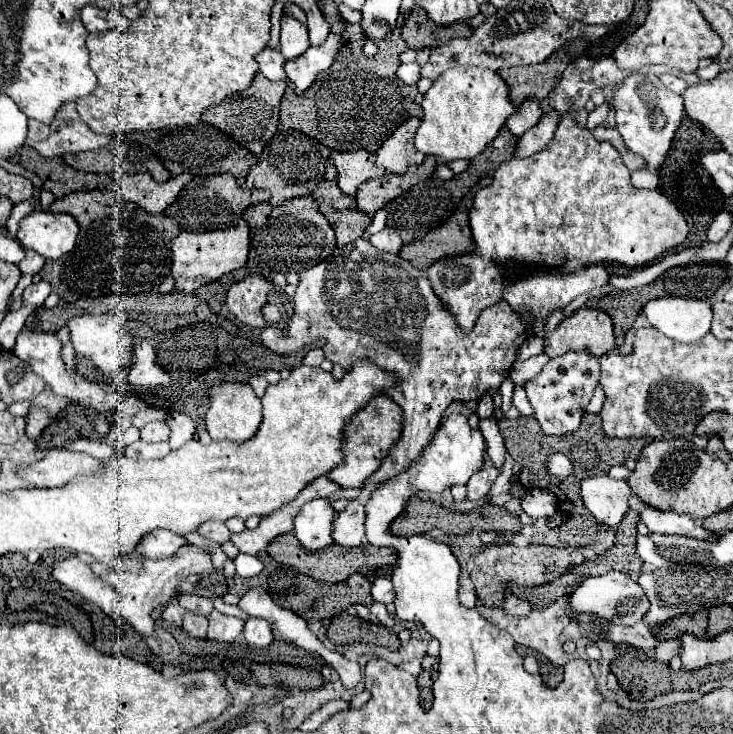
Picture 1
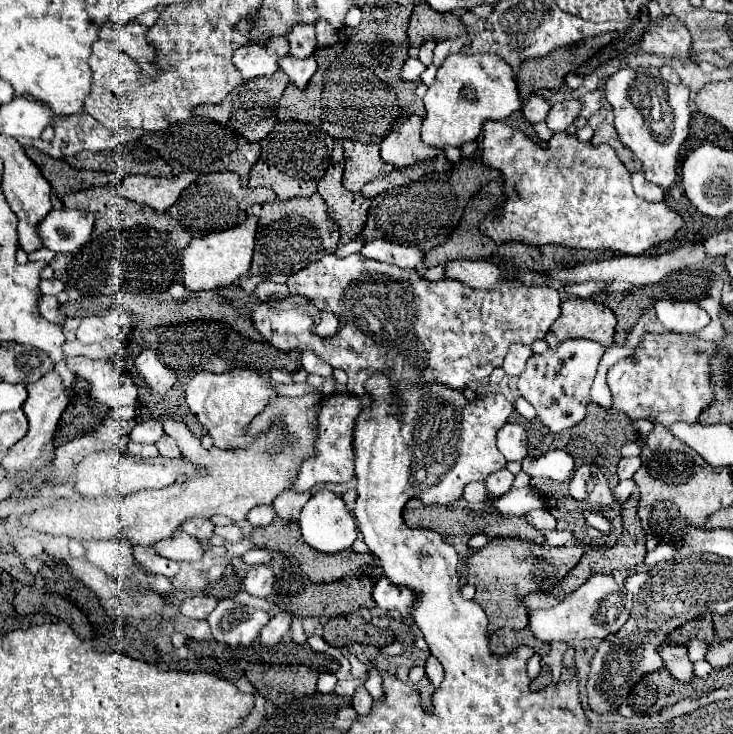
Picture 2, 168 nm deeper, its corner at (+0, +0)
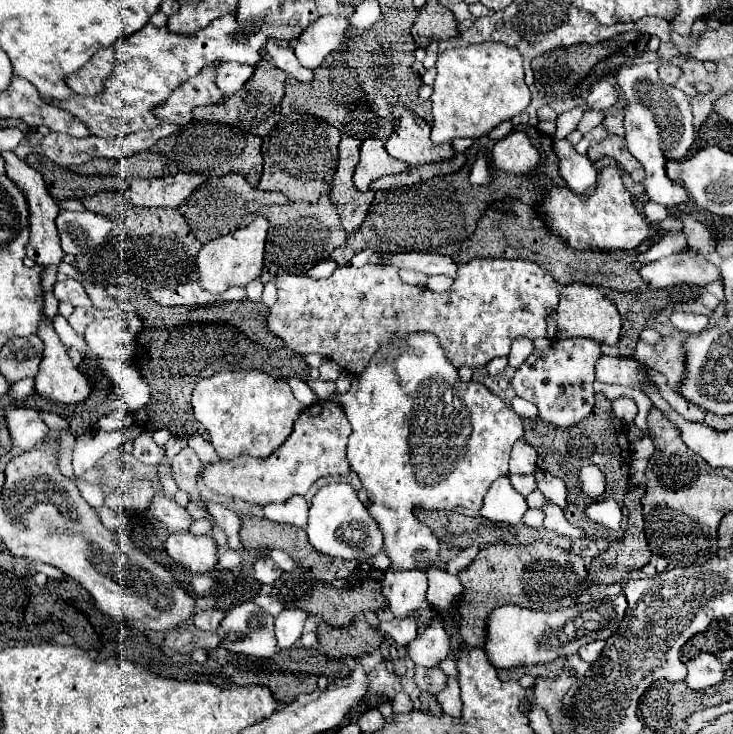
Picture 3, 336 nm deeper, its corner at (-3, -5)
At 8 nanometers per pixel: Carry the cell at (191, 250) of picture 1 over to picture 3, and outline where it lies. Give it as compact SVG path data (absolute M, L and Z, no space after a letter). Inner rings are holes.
M257 215L255 221L249 223L247 227L241 227L219 239L213 239L211 243L205 243L197 255L199 285L209 293L223 293L229 287L235 287L235 285L245 287L249 281L257 279L263 271L267 229L269 229L269 221L263 215Z

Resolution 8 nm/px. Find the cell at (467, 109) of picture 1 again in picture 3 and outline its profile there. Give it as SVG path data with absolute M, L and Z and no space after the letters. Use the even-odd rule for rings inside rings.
M473 43L467 47L447 49L437 57L437 77L433 83L433 143L447 143L457 137L477 139L487 135L501 121L521 113L531 91L525 83L523 59L515 47L503 43Z

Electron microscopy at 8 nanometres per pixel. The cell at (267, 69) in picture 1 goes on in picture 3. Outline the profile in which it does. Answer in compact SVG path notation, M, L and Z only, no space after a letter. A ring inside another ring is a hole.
M219 63L217 65L217 75L215 75L215 85L221 91L221 99L227 99L231 95L235 95L245 81L253 75L253 67L241 65L241 63Z

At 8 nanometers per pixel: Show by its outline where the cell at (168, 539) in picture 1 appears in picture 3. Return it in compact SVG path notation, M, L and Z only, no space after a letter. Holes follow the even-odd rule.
M189 531L171 533L165 541L169 557L195 575L209 573L217 563L217 545L209 535L193 535Z

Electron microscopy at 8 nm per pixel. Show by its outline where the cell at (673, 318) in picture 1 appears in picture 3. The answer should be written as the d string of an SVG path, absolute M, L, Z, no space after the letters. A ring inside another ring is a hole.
M673 313L671 323L673 323L673 327L677 327L683 333L699 333L699 331L707 329L709 317L699 315L699 313Z

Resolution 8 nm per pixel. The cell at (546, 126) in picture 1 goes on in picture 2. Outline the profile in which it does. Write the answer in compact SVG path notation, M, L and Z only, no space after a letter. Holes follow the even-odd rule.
M568 100L568 102L554 104L548 112L548 118L546 118L548 128L552 132L564 132L576 120L576 116L580 114L580 108L582 108L582 104L578 100Z

